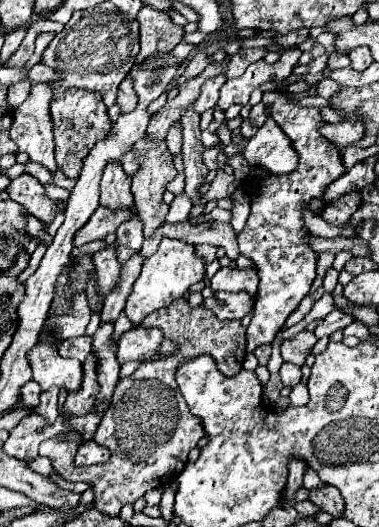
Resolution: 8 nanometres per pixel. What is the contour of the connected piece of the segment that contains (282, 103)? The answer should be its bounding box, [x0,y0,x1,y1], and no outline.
[238,92,346,352]

